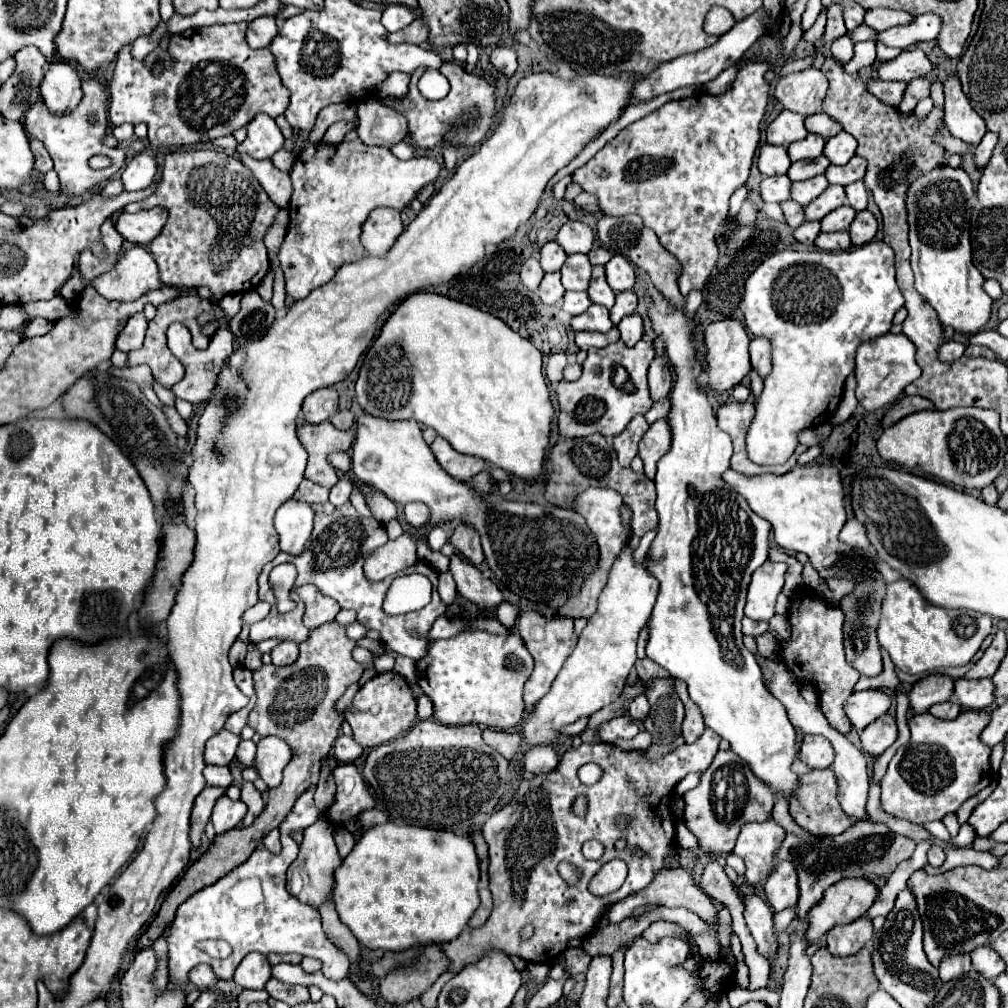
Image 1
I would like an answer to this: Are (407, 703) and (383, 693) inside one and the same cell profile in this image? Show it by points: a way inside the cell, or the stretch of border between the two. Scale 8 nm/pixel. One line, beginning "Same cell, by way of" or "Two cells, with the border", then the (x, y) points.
Same cell, by way of (396, 694)

